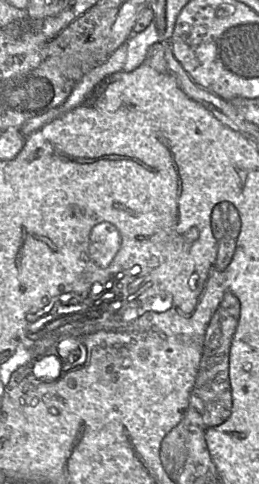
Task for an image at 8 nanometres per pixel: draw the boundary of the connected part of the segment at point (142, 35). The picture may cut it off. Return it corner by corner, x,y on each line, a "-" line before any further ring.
156,17
151,24
138,34
133,34
126,42
128,44
127,58
122,71
131,72
145,62
146,54
150,47
161,42
161,32
157,27

